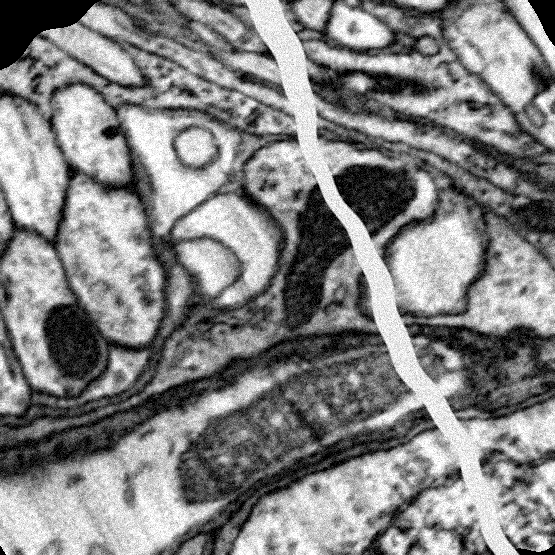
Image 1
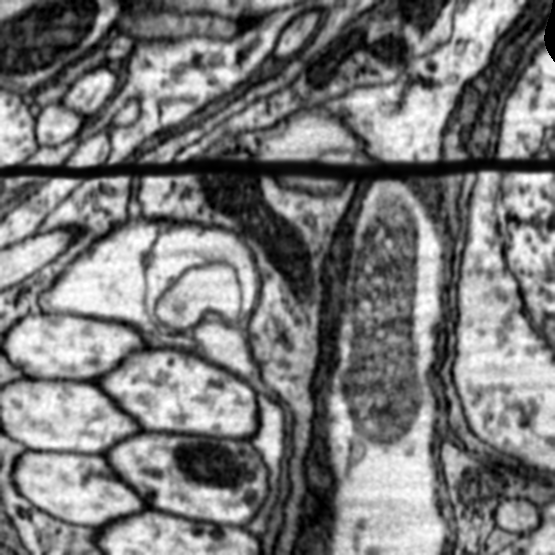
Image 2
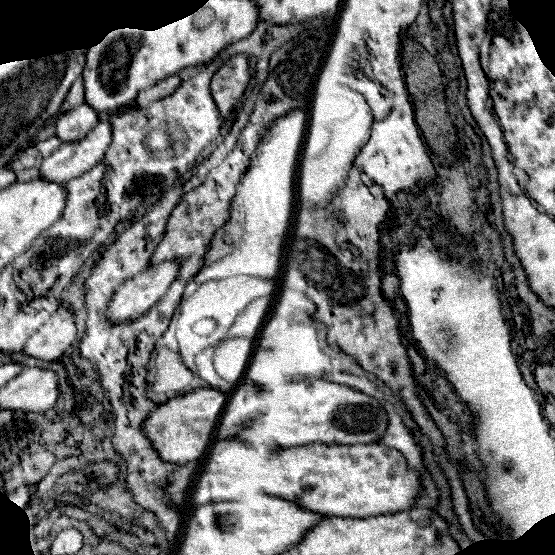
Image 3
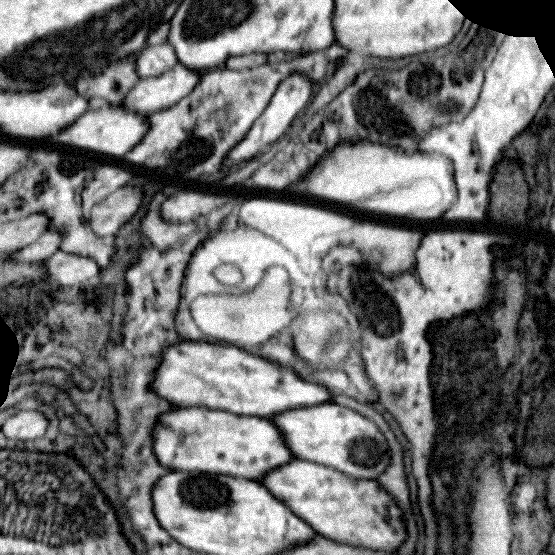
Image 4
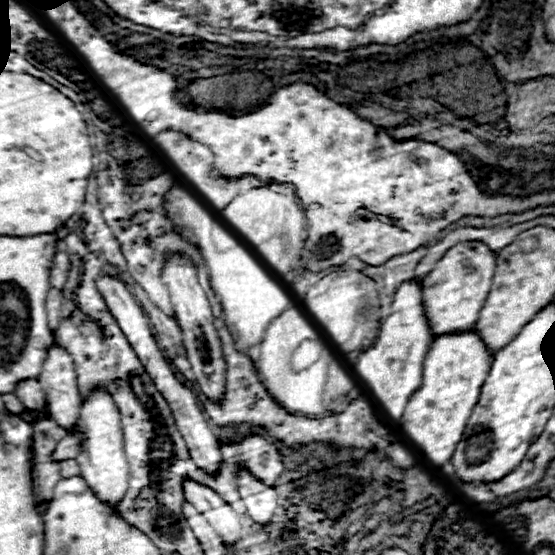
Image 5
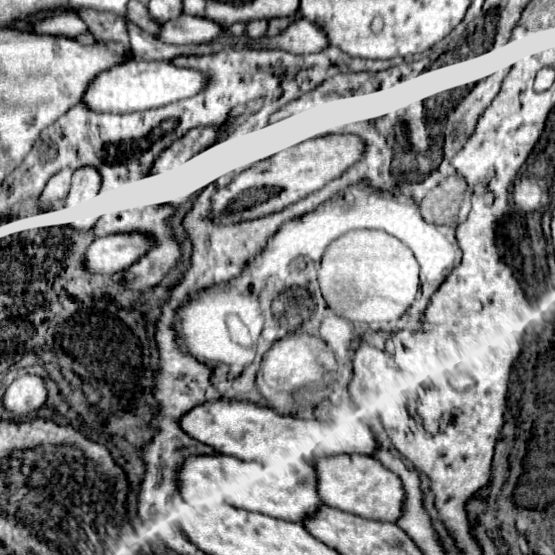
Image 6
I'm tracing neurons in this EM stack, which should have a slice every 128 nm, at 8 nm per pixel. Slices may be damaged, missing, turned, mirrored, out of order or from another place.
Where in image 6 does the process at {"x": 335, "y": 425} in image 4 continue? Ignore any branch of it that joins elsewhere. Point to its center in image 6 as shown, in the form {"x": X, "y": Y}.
{"x": 360, "y": 487}

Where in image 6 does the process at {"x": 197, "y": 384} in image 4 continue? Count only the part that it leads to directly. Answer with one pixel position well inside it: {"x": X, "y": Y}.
{"x": 236, "y": 428}

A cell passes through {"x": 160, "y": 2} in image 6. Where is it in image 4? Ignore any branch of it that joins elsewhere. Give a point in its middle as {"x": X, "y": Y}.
{"x": 155, "y": 61}

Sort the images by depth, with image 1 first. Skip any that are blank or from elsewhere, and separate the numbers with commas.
1, 2, 3, 4, 5, 6

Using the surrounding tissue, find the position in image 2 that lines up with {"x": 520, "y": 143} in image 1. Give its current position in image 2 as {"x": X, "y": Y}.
{"x": 256, "y": 31}

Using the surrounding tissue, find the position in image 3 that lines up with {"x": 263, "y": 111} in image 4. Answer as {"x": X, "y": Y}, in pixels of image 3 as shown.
{"x": 201, "y": 125}

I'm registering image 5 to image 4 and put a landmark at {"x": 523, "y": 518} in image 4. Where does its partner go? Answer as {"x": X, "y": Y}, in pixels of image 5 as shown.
{"x": 543, "y": 126}

